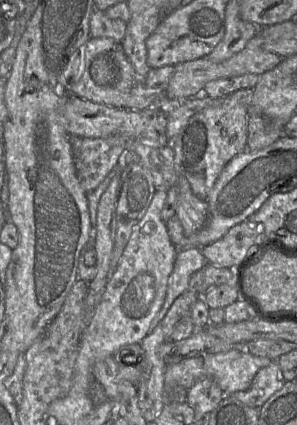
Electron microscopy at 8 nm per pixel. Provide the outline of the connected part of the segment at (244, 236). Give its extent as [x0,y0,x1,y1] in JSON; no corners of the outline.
[201,221,264,271]

